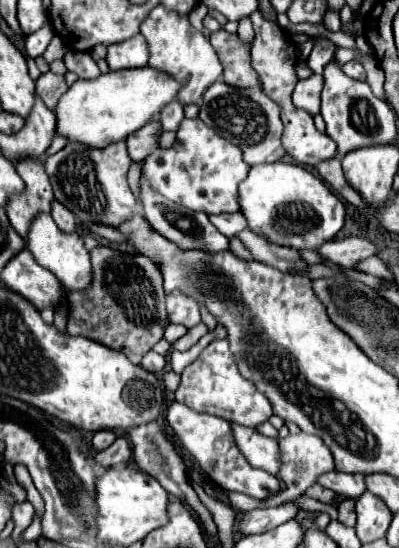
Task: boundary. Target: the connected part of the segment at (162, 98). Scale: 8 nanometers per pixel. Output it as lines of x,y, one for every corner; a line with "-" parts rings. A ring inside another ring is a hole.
150,66
108,72
94,80
76,80
58,100
56,134
70,142
78,142
92,148
104,148
112,142
124,140
140,126
160,114
162,106
172,102
182,84
174,82
164,72
156,72

